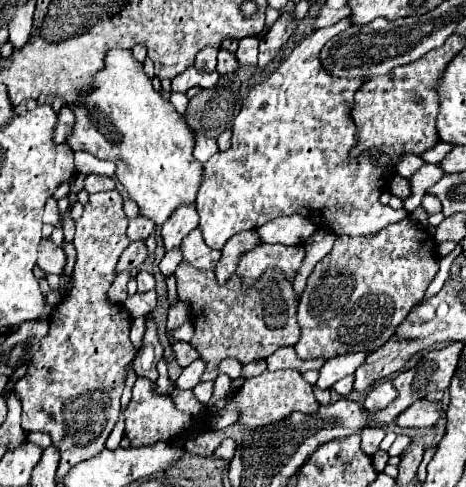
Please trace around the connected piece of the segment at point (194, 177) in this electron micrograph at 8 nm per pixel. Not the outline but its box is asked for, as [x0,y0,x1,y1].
[67,46,205,226]

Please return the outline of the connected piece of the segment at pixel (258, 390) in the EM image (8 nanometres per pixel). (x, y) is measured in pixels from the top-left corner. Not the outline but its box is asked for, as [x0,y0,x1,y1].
[221,370,319,428]

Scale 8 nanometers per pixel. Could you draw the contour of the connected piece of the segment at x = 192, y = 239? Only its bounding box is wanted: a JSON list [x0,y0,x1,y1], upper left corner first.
[181,228,221,270]

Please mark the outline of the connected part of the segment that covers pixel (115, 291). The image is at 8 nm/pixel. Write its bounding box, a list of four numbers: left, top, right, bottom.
[107,274,129,304]

